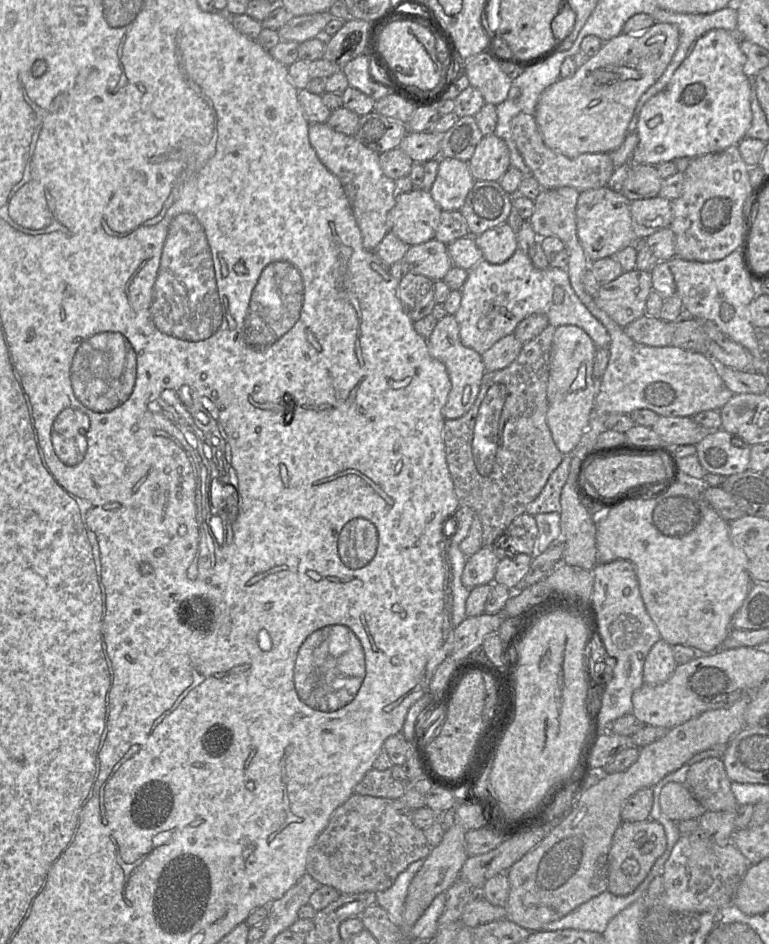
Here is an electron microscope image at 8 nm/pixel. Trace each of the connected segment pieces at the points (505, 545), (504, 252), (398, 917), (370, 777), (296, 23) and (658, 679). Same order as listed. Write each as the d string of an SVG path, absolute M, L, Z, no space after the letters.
M523 513L513 520L502 537L500 549L506 558L514 558L517 554L535 555L535 543L538 537L538 527L535 517Z
M502 223L474 237L483 259L491 264L503 264L519 248L517 234L509 224Z
M424 859L411 863L397 876L390 888L382 892L375 892L376 903L388 912L391 921L399 927L403 926L404 904L408 887L423 864Z
M370 769L354 787L354 794L400 799L405 793L405 783L395 780L391 770Z
M329 11L292 17L283 27L278 30L281 41L304 41L321 37L323 31L332 19Z
M660 639L646 657L643 668L644 684L658 685L666 682L673 675L677 665L672 646Z

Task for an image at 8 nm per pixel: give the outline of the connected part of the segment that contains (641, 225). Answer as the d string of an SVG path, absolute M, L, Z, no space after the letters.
M656 196L630 202L632 227L638 240L670 226L673 219L672 201Z

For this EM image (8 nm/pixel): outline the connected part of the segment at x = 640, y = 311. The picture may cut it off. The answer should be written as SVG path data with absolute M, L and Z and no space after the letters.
M634 269L602 284L594 300L618 325L625 327L645 314L652 289L651 272Z

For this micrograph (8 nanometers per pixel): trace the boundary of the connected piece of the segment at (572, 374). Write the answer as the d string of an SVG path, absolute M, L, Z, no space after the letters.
M563 325L556 328L547 385L547 425L555 445L563 455L574 450L590 421L590 413L600 387L600 380L593 376L596 350L592 339L580 327Z

